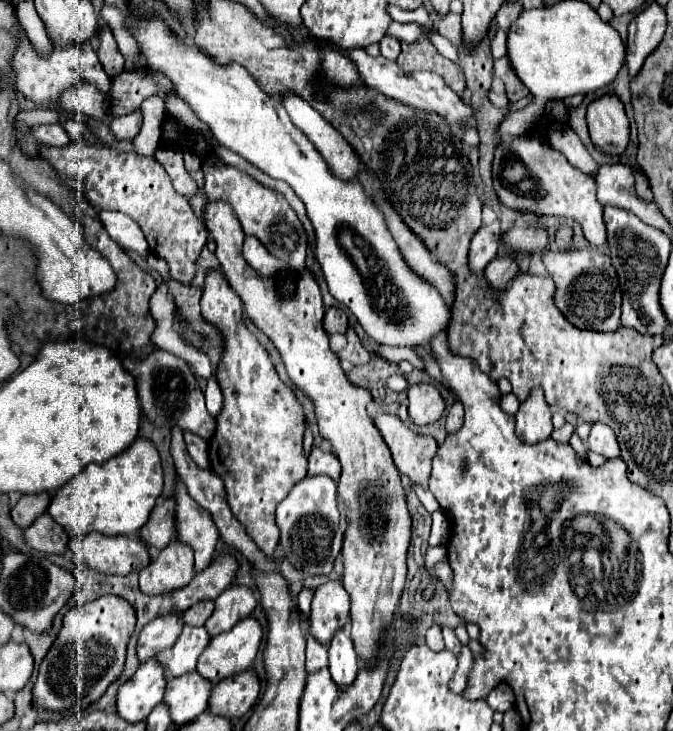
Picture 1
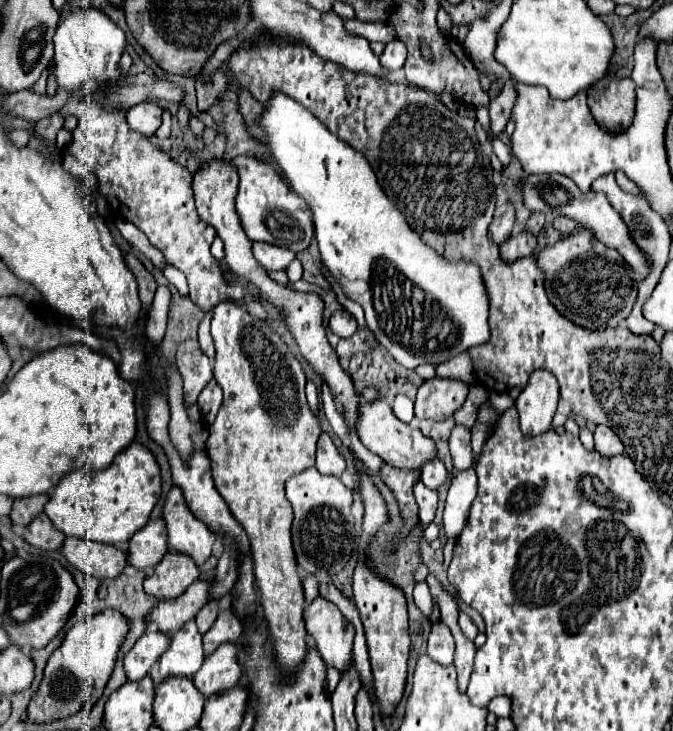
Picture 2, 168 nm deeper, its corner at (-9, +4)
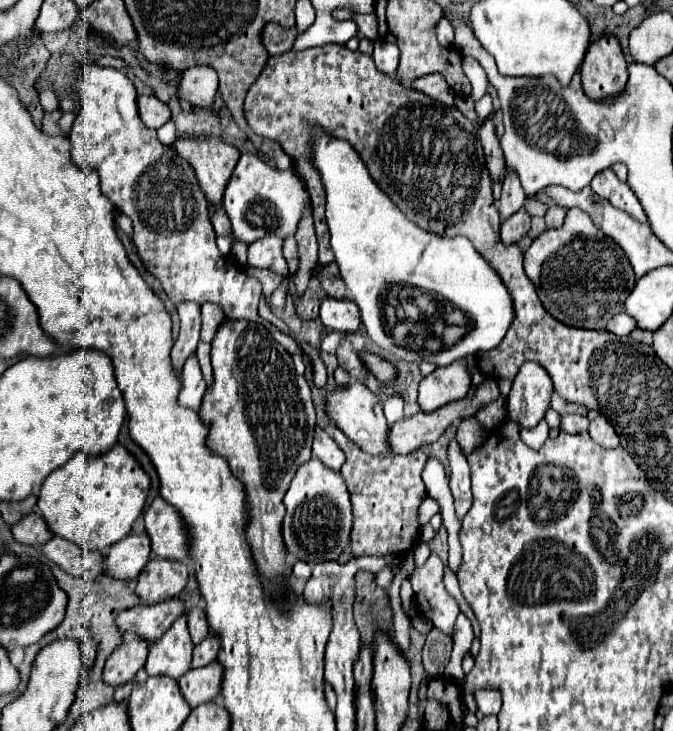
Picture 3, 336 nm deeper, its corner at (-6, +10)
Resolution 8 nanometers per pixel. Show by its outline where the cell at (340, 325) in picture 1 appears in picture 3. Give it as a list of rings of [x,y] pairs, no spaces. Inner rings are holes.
[[[326,297],[320,305],[320,319],[328,331],[354,333],[360,325],[360,311],[348,299]]]

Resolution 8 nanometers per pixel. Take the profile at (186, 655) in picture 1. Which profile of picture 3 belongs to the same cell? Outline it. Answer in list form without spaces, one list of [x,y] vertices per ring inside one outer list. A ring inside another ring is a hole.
[[[186,613],[164,633],[162,639],[150,645],[150,655],[144,665],[148,675],[168,675],[180,679],[192,665],[194,643],[188,633]]]

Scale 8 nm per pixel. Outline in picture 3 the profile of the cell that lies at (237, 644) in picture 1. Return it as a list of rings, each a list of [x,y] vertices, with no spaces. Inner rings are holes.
[[[212,661],[210,665],[202,669],[190,669],[186,675],[178,679],[178,685],[182,689],[184,699],[190,703],[190,707],[202,705],[206,701],[212,701],[220,695],[222,687],[222,665],[218,661]]]

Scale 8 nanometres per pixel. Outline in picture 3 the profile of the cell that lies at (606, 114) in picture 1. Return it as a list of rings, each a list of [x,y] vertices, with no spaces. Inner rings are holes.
[[[608,35],[590,43],[580,67],[582,87],[592,101],[606,101],[620,95],[628,83],[628,63],[616,37]]]

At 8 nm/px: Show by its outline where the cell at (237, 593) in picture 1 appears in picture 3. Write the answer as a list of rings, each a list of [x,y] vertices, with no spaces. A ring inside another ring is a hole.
[[[210,631],[196,647],[194,647],[194,659],[192,659],[192,667],[204,667],[208,665],[210,661],[214,661],[218,657],[218,651],[220,651],[220,637]]]

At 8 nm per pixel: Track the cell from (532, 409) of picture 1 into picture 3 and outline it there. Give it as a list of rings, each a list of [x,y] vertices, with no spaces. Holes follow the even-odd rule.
[[[526,361],[508,395],[508,417],[520,427],[536,427],[550,407],[552,379],[542,365]]]

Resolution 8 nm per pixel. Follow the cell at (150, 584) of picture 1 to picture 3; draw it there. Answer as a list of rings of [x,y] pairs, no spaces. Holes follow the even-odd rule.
[[[154,557],[138,575],[136,593],[144,603],[158,603],[176,597],[188,583],[186,565],[180,561]]]

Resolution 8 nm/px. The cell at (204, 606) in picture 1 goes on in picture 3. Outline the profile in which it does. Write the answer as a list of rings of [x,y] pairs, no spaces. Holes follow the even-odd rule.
[[[194,607],[188,611],[188,629],[190,629],[190,637],[194,643],[202,641],[202,637],[206,637],[208,633],[208,619],[202,607]]]

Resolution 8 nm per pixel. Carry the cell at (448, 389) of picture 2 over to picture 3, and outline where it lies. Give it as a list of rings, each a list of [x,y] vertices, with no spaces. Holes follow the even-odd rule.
[[[454,361],[446,367],[436,367],[434,373],[424,377],[418,387],[418,405],[422,411],[440,409],[446,403],[466,397],[470,387],[470,373],[464,361]]]

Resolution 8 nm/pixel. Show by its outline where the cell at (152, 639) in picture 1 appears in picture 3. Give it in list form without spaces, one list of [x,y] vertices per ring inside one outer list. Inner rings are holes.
[[[134,637],[128,643],[122,643],[106,661],[104,681],[112,687],[128,683],[130,679],[134,679],[138,669],[144,667],[146,657],[148,657],[148,643],[144,639]]]

